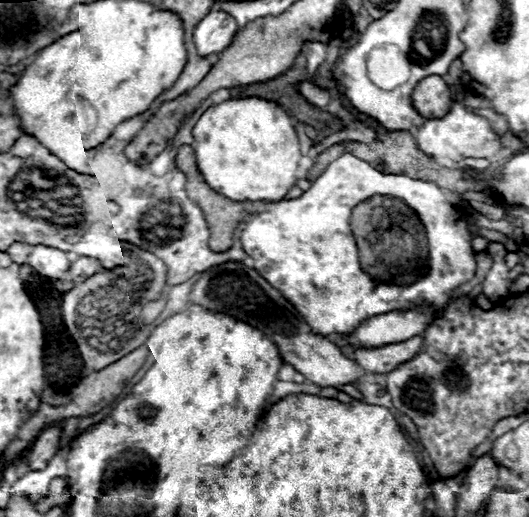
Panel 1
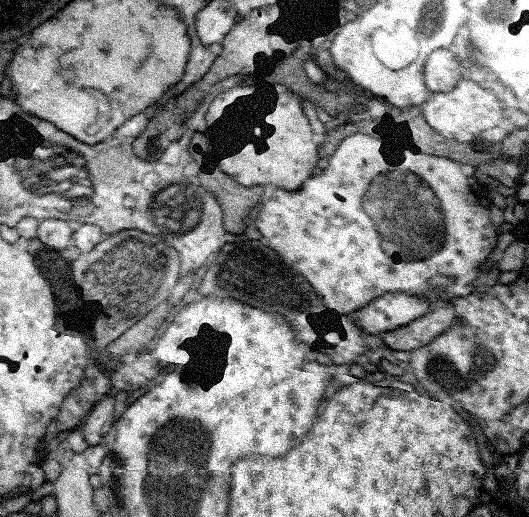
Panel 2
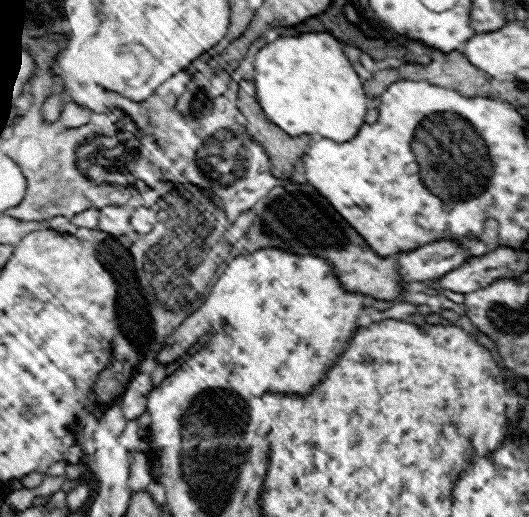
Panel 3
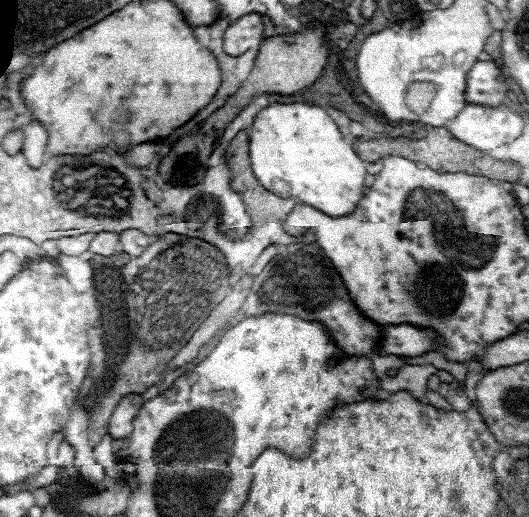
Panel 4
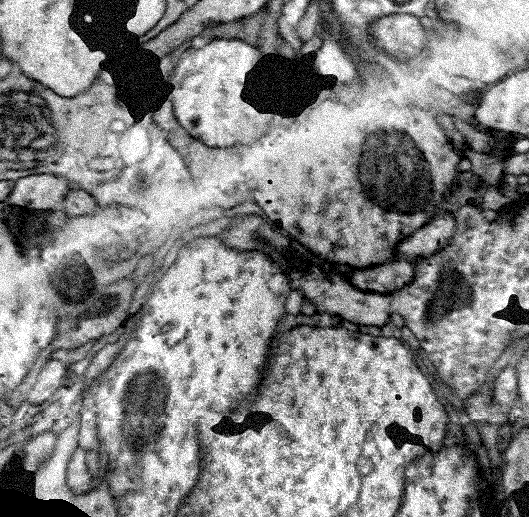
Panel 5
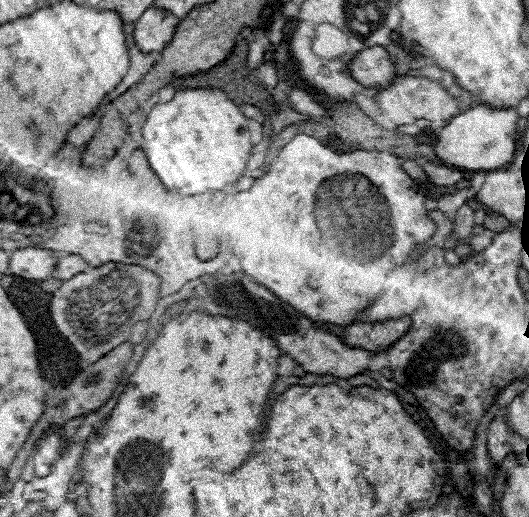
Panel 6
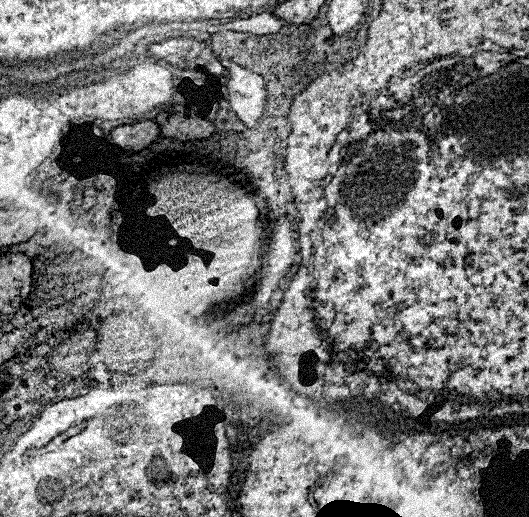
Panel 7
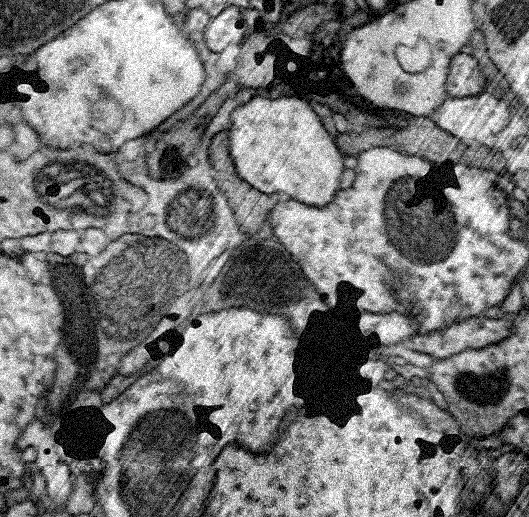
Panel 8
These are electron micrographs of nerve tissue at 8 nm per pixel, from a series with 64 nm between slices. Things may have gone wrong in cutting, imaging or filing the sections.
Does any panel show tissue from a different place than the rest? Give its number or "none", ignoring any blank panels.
7

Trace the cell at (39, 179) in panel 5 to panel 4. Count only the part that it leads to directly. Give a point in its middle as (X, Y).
(107, 243)

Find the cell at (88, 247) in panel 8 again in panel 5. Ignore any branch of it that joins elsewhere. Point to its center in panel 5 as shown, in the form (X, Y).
(77, 202)

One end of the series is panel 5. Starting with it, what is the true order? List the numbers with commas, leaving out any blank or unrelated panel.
5, 6, 1, 2, 3, 8, 4

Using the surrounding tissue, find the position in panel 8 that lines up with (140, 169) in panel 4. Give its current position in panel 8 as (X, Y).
(124, 170)

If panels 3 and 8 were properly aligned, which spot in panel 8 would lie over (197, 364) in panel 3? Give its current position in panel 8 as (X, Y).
(146, 387)

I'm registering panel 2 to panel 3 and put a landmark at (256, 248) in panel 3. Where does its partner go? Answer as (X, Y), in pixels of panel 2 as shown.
(205, 300)

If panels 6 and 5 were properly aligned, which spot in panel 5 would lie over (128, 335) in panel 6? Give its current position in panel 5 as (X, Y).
(142, 263)

